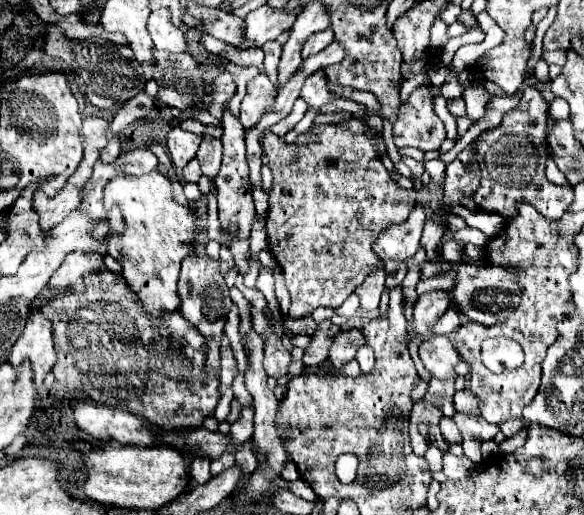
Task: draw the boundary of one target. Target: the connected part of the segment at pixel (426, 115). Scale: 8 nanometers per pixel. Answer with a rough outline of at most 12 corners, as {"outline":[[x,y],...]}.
{"outline":[[430,84],[400,104],[394,144],[426,152],[426,134],[444,134]]}

